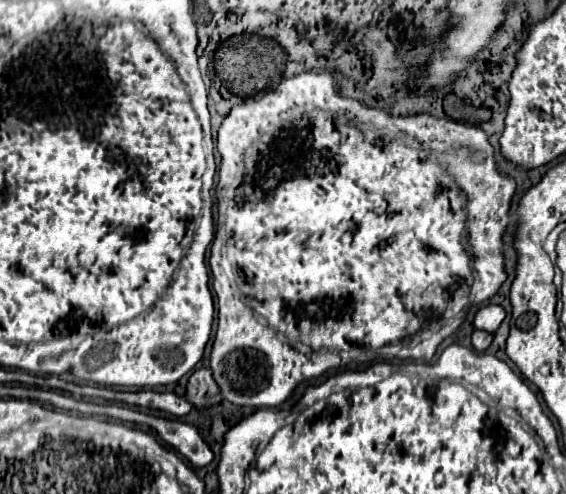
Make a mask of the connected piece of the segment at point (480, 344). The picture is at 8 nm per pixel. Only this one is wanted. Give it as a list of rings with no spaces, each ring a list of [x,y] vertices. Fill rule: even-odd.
[[[474,330],[472,334],[472,346],[478,350],[478,352],[484,352],[492,342],[492,334],[490,332],[484,332],[484,330]]]

